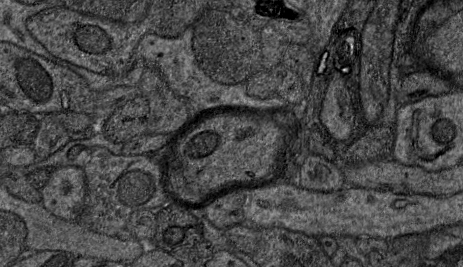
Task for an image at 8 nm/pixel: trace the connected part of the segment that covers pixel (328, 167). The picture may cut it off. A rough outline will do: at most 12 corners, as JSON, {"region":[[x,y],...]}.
{"region":[[312,153],[295,184],[317,192],[346,186],[335,163]]}

